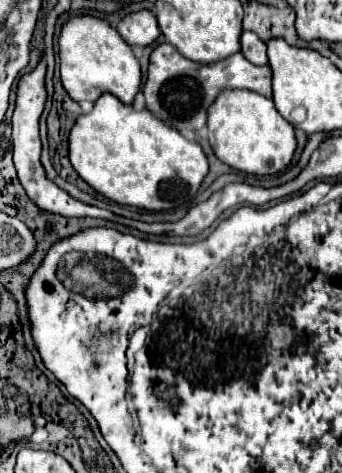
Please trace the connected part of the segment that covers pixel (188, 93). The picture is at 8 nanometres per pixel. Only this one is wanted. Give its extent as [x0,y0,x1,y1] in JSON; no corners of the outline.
[143,41,271,131]

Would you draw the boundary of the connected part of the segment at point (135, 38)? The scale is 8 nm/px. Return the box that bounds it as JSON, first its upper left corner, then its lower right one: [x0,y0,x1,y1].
[117,9,159,45]

